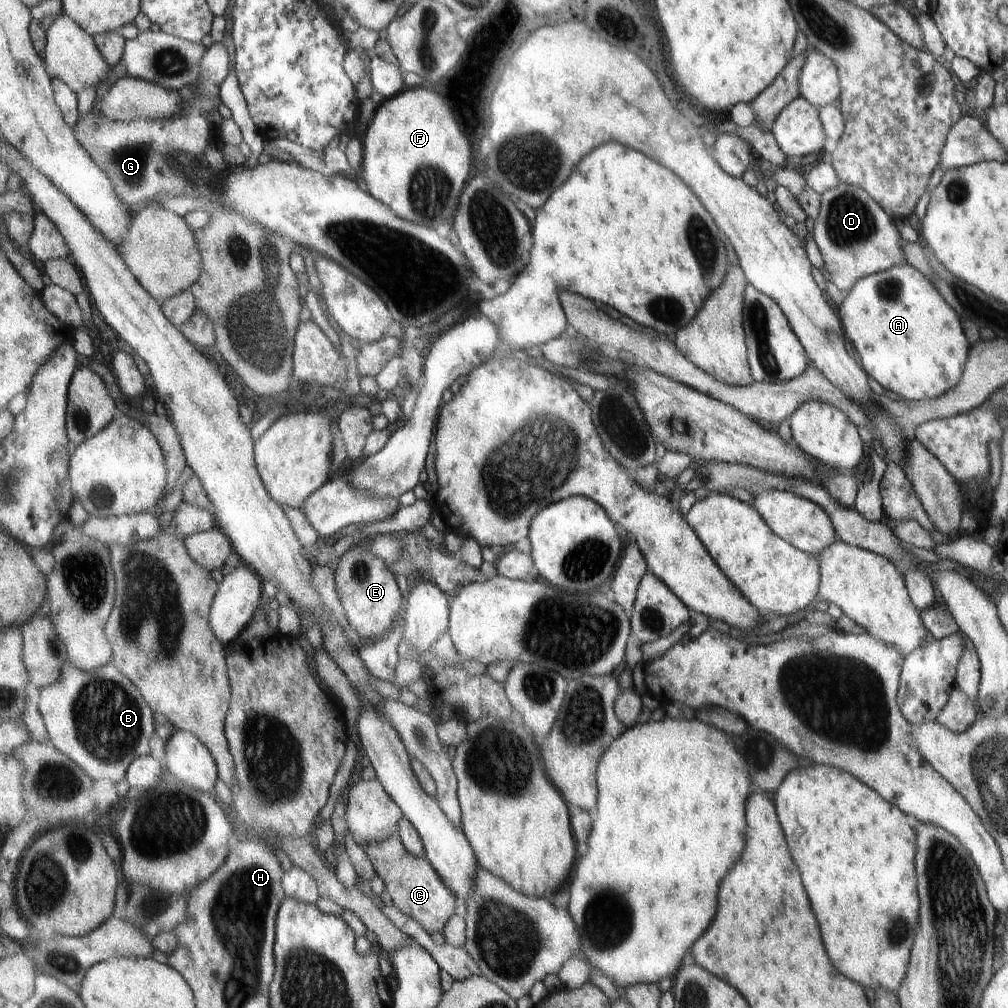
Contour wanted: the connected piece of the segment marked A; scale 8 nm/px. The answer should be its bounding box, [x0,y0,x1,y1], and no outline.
[838,263,971,402]

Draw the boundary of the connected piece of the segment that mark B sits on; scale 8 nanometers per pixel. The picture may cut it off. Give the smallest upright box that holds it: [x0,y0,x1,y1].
[40,661,158,782]

